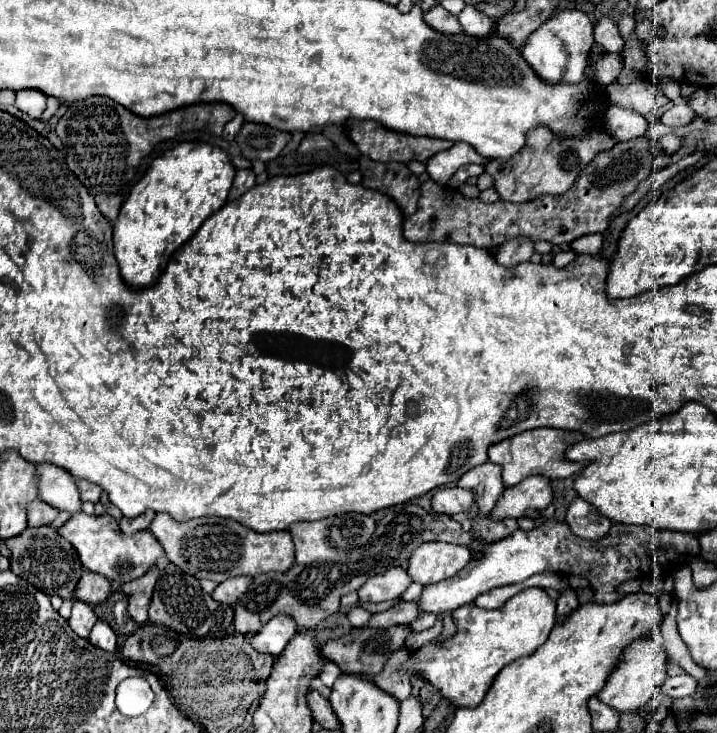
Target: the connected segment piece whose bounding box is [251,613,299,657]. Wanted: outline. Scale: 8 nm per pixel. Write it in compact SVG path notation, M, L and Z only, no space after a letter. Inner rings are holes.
M275 615L253 639L251 645L261 653L271 653L273 657L279 657L279 653L285 649L287 641L299 631L295 625L295 619L291 615Z

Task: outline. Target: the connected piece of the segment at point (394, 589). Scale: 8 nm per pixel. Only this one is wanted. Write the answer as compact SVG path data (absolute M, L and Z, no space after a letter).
M391 567L381 575L373 575L365 581L365 585L357 591L359 593L359 601L391 601L391 599L399 599L401 593L413 583L413 579L409 577L409 573L403 567Z

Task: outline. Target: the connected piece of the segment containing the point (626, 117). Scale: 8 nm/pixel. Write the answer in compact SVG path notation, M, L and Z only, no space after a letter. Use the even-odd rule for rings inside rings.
M611 105L607 111L607 129L611 135L615 135L619 141L627 141L639 135L645 135L649 129L649 123L643 115L633 113L623 107Z

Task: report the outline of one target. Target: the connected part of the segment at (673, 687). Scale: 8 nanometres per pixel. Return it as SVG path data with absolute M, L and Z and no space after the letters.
M687 673L679 677L667 677L661 685L661 691L669 697L687 697L697 691L697 681Z

